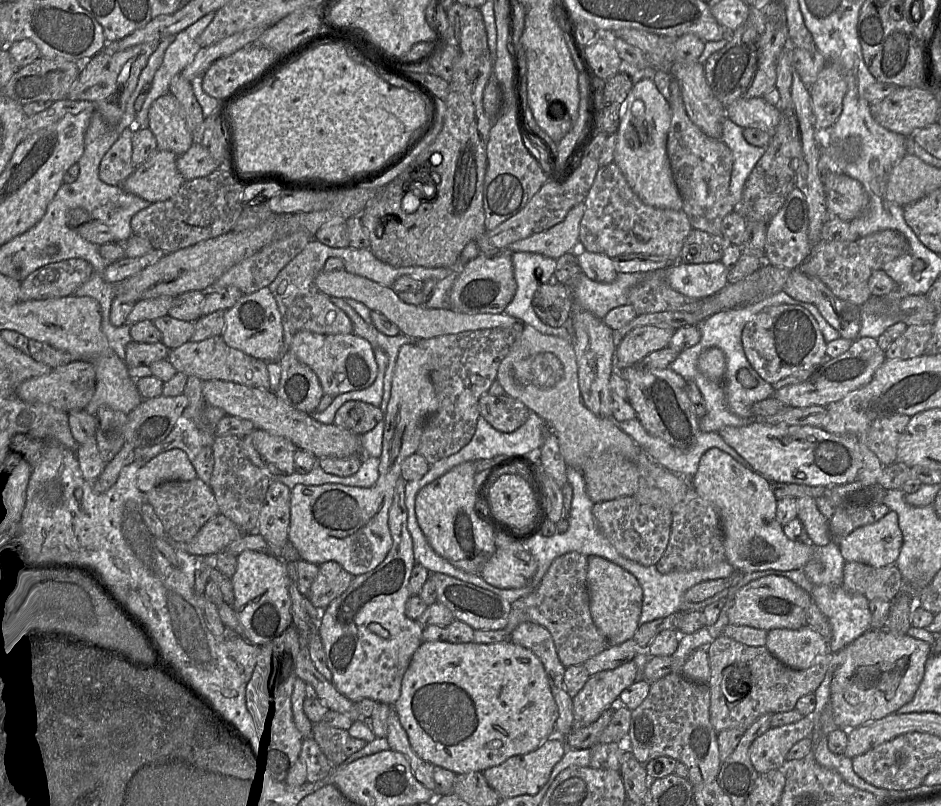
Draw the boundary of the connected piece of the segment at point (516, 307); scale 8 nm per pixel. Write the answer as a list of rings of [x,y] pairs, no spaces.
[[[512,253],[517,290],[504,313],[522,320],[542,334],[571,339],[570,321],[568,325],[561,327],[548,326],[540,320],[532,306],[536,290],[542,284],[554,282],[556,261],[553,258],[536,253]]]

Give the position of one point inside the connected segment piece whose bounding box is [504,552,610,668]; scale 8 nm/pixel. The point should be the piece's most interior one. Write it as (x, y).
(560, 603)

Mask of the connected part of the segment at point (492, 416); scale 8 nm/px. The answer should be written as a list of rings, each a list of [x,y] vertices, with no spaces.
[[[488,392],[479,399],[480,415],[497,430],[510,433],[528,419],[530,410],[521,401],[509,395],[491,395]]]

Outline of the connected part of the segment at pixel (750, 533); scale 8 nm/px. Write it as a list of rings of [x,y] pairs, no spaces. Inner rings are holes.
[[[710,448],[700,458],[697,472],[691,485],[698,495],[717,510],[724,535],[725,560],[736,570],[752,573],[765,570],[801,570],[813,556],[813,544],[793,541],[783,532],[776,517],[777,499],[770,482],[761,474],[750,469],[719,448]]]

